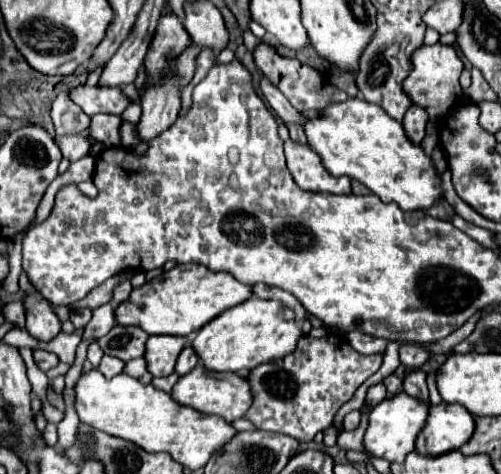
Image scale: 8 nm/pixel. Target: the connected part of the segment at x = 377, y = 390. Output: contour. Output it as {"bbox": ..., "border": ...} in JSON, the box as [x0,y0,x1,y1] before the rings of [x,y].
{"bbox":[361,382,387,412],"border":[[[379,382],[379,384],[375,384],[375,386],[371,386],[369,390],[367,390],[367,396],[365,396],[365,404],[363,404],[363,408],[361,408],[361,412],[365,412],[367,408],[373,408],[373,404],[379,404],[383,398],[387,396],[387,390],[385,390],[385,386]]]}

